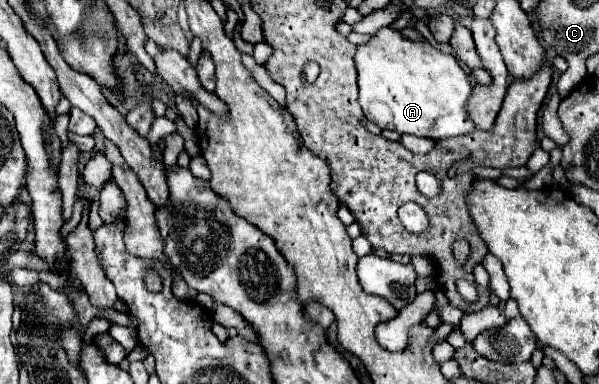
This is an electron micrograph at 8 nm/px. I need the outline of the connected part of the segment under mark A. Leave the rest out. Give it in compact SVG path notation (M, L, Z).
M381 28L369 42L357 46L353 60L359 76L359 104L365 118L381 130L439 140L463 136L475 128L465 112L471 86L453 54L437 50L427 40L407 40L393 28Z

